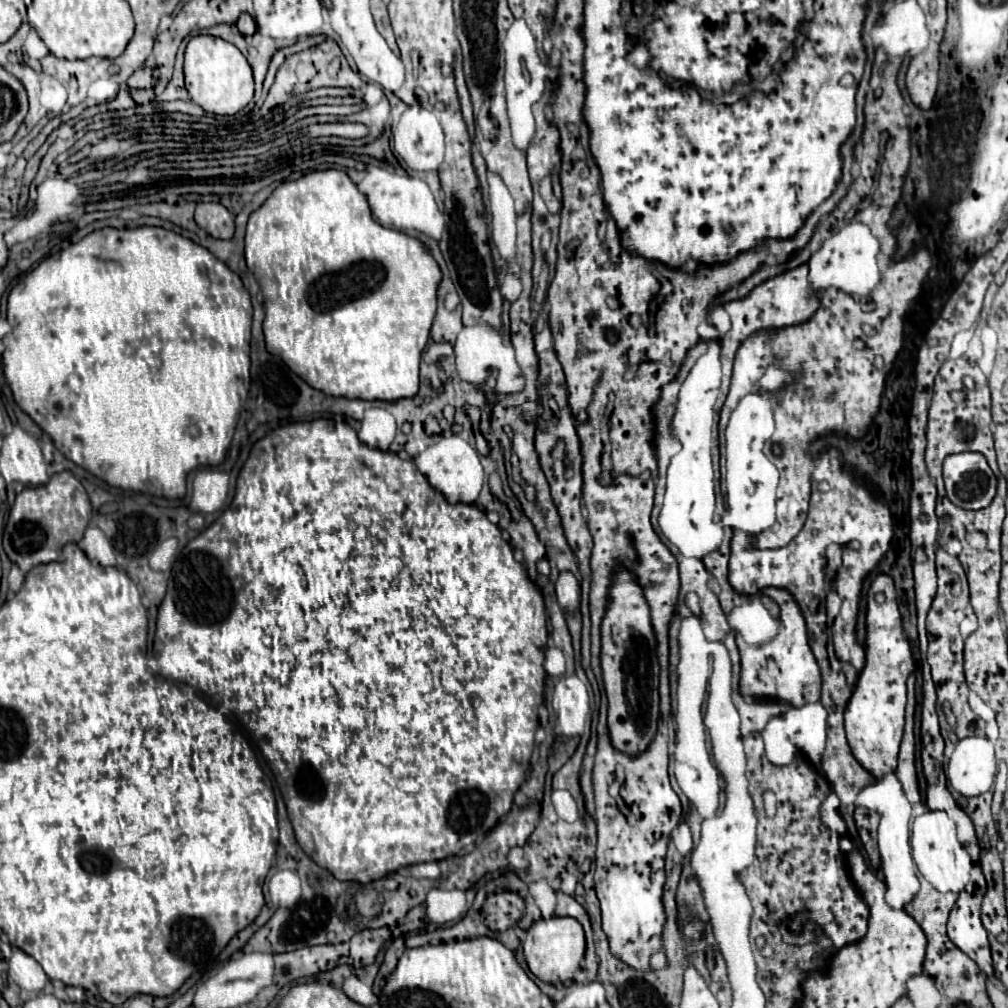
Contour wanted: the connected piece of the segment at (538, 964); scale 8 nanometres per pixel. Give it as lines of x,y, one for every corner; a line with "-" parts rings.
551,917
539,919
527,929
523,943
525,960
531,973
545,983
565,983
573,979
573,973
579,969
585,955
585,935
583,927
573,917

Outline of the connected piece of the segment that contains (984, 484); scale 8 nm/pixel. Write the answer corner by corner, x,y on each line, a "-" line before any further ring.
953,453
943,461
947,497
961,509
987,507
997,489
997,479
981,453

